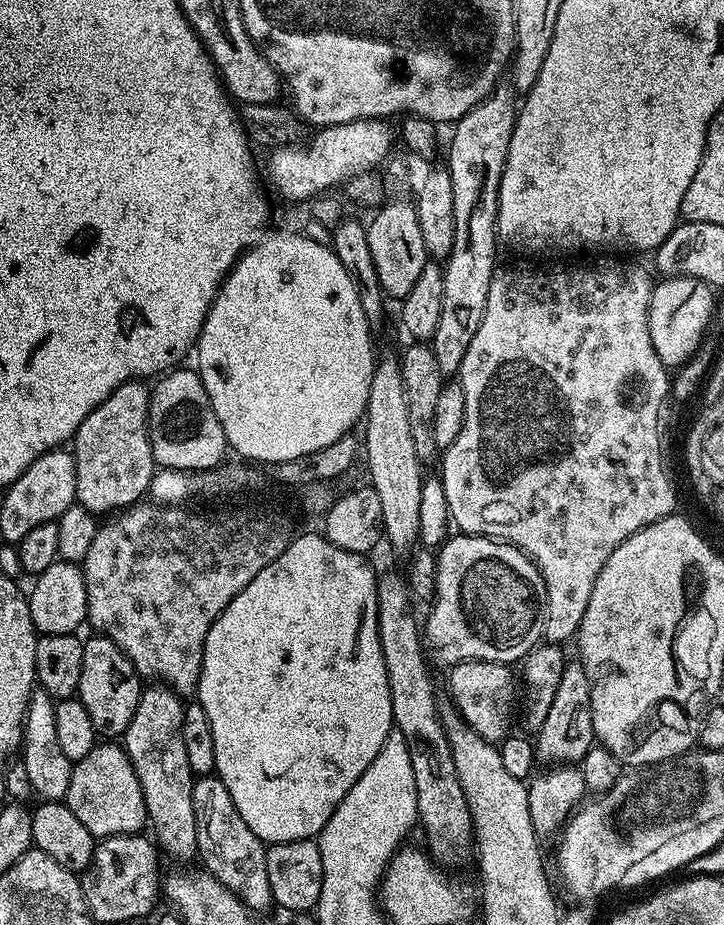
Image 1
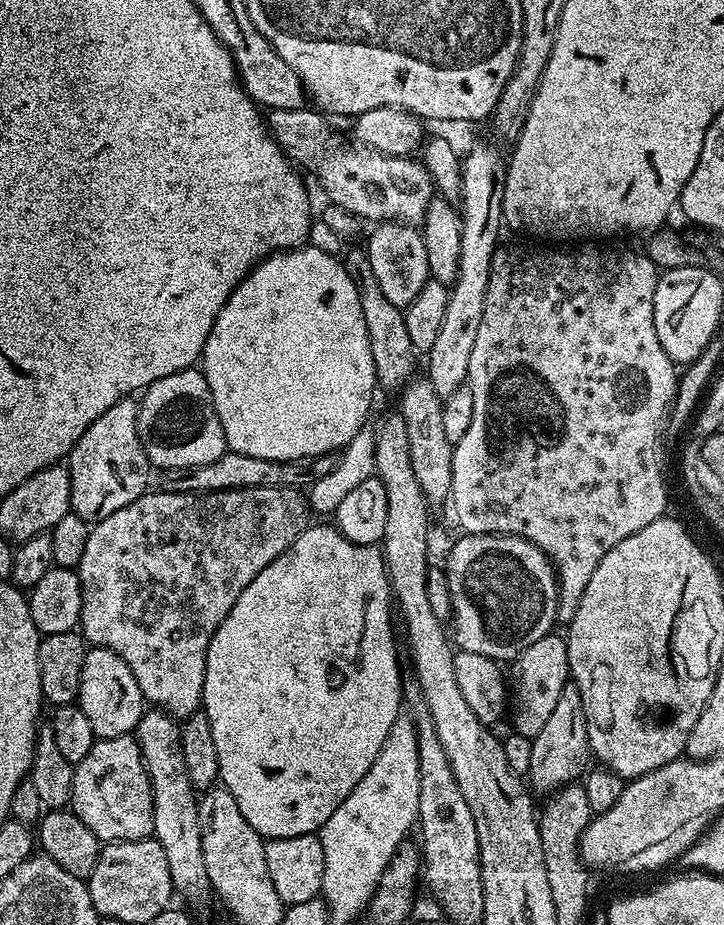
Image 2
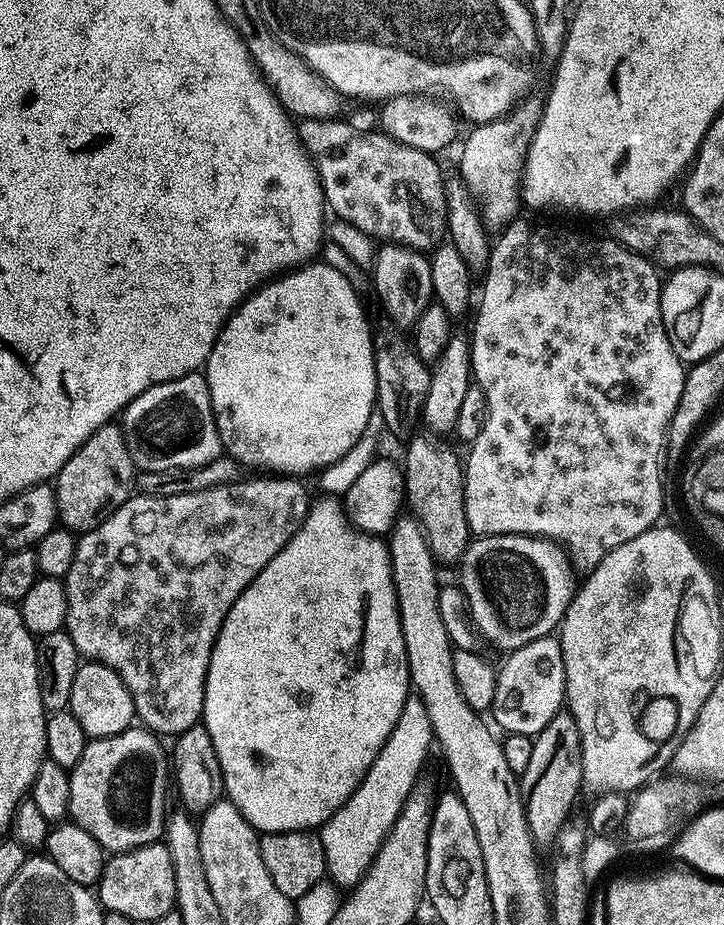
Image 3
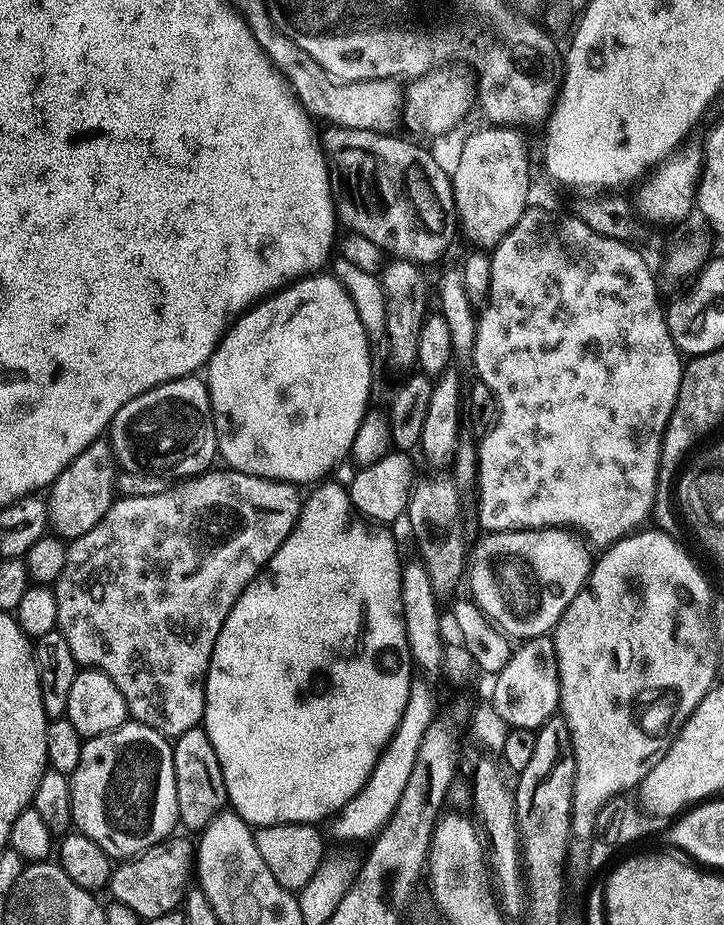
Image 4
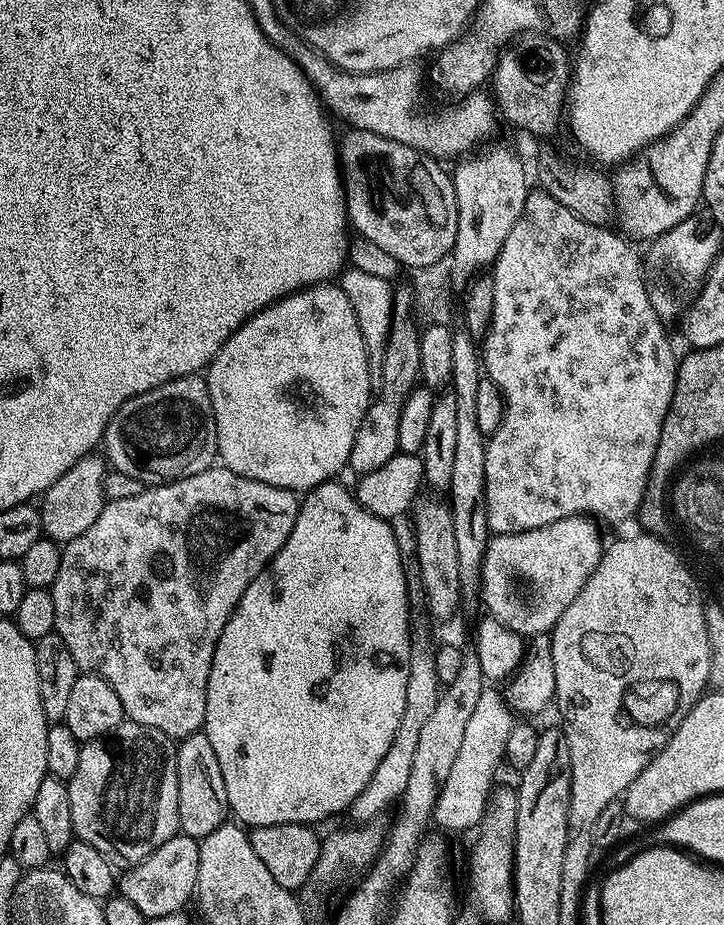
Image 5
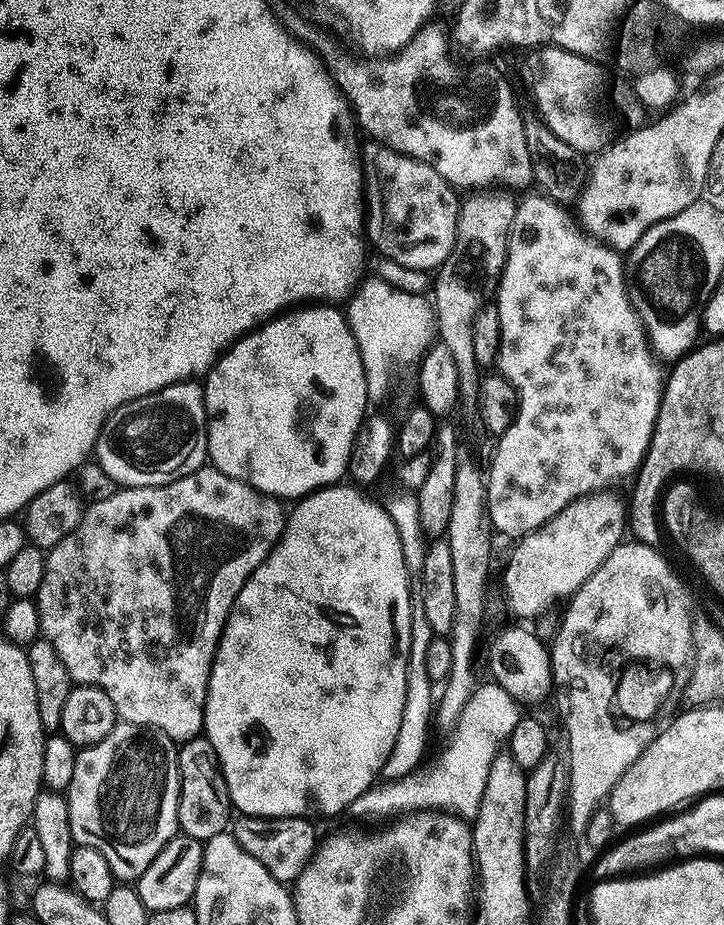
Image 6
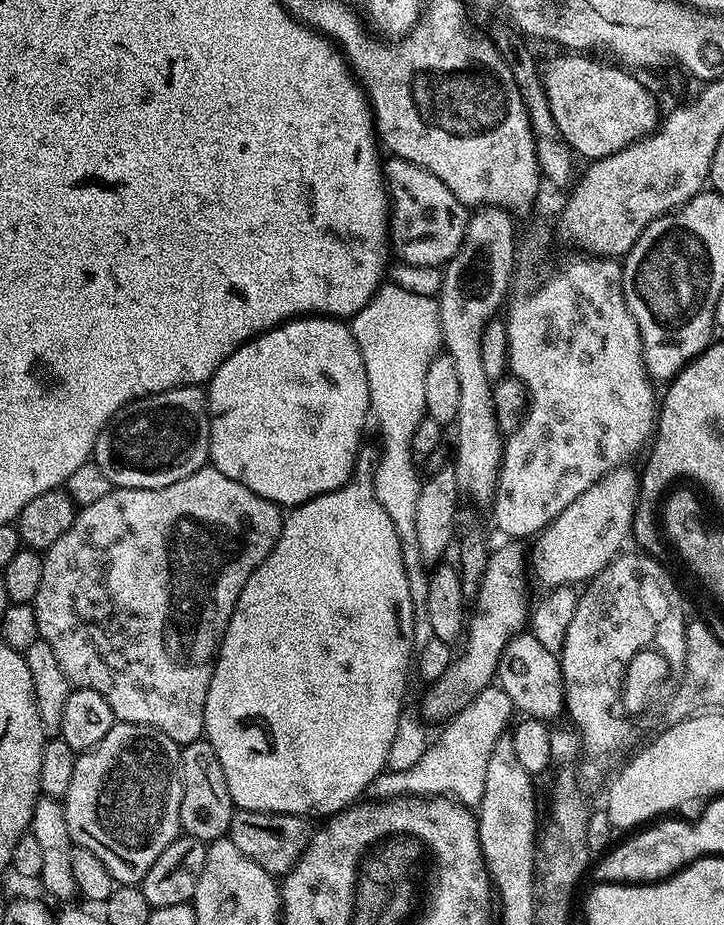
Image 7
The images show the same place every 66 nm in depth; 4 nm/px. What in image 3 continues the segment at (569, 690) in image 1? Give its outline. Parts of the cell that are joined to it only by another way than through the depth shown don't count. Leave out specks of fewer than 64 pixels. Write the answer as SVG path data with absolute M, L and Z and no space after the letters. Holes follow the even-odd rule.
M561 710L554 714L544 729L534 737L534 750L530 754L530 766L526 766L526 774L519 777L520 791L524 793L524 806L528 810L528 828L532 832L533 841L555 841L556 832L566 819L566 813L576 800L576 791L582 788L582 750L580 734L572 713Z

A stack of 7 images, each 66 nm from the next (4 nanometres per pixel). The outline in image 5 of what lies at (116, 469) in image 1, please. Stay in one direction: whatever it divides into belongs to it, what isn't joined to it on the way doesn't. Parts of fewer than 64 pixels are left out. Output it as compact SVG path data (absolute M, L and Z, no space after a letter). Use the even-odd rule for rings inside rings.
M89 454L78 462L74 462L74 466L70 466L70 470L66 470L58 478L58 482L51 484L42 493L42 499L38 504L41 533L61 546L78 538L78 534L86 534L86 530L94 526L98 514L102 514L106 503L104 495L106 464L99 455L97 456Z

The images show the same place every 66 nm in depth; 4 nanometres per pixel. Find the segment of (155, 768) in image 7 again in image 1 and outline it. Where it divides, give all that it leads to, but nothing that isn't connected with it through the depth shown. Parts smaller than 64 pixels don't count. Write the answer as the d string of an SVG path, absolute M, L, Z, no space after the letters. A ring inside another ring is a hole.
M100 742L95 748L90 750L90 754L86 754L86 758L75 761L72 765L72 773L70 774L70 786L66 790L63 803L67 804L70 810L74 810L74 814L78 817L78 822L82 822L82 826L86 826L86 830L90 830L90 834L97 838L105 836L131 836L141 831L140 827L145 827L148 824L148 811L146 810L146 802L142 794L142 786L138 782L138 774L134 772L134 766L130 762L128 755L124 753L123 747L116 742Z

